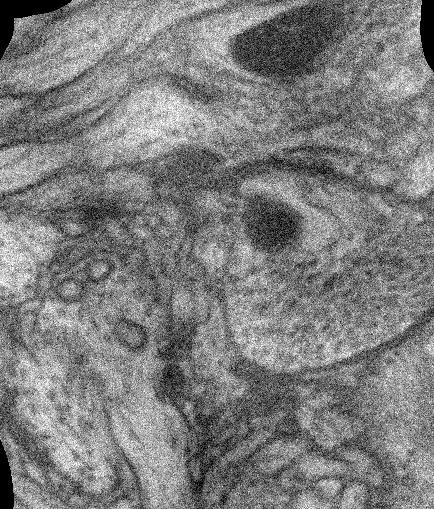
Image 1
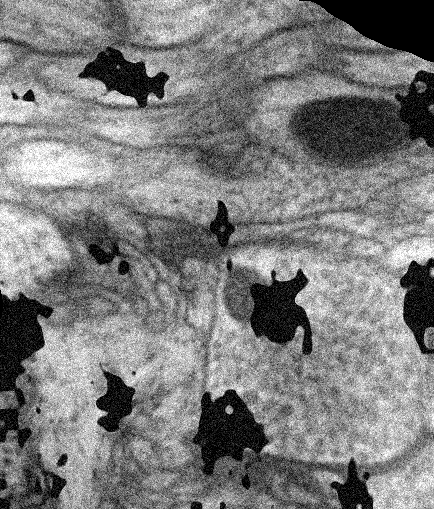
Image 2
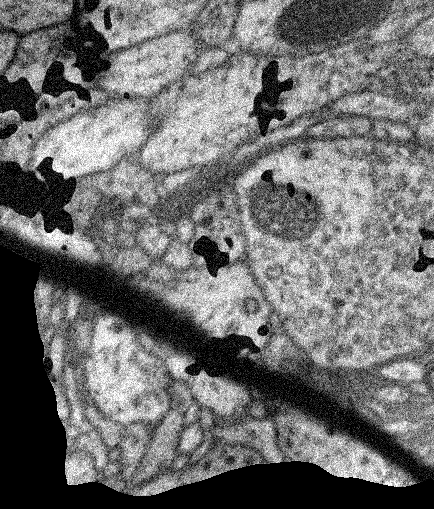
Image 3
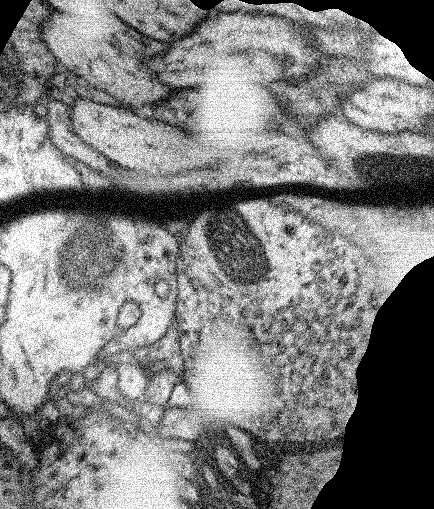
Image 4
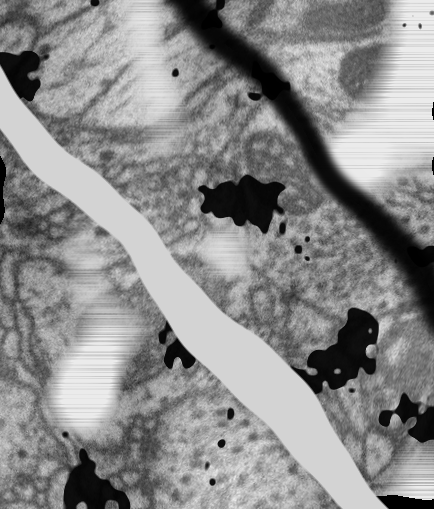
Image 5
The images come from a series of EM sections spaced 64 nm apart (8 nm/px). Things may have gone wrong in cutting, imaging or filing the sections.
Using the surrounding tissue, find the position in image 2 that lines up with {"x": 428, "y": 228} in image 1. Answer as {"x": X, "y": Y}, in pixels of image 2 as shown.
{"x": 394, "y": 304}

